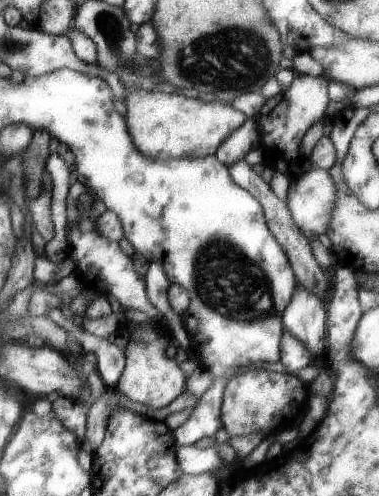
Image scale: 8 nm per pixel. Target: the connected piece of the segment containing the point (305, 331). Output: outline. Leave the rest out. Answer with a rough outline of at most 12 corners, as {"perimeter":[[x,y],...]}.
{"perimeter":[[295,284],[282,324],[307,346],[313,362],[328,343],[328,311]]}

